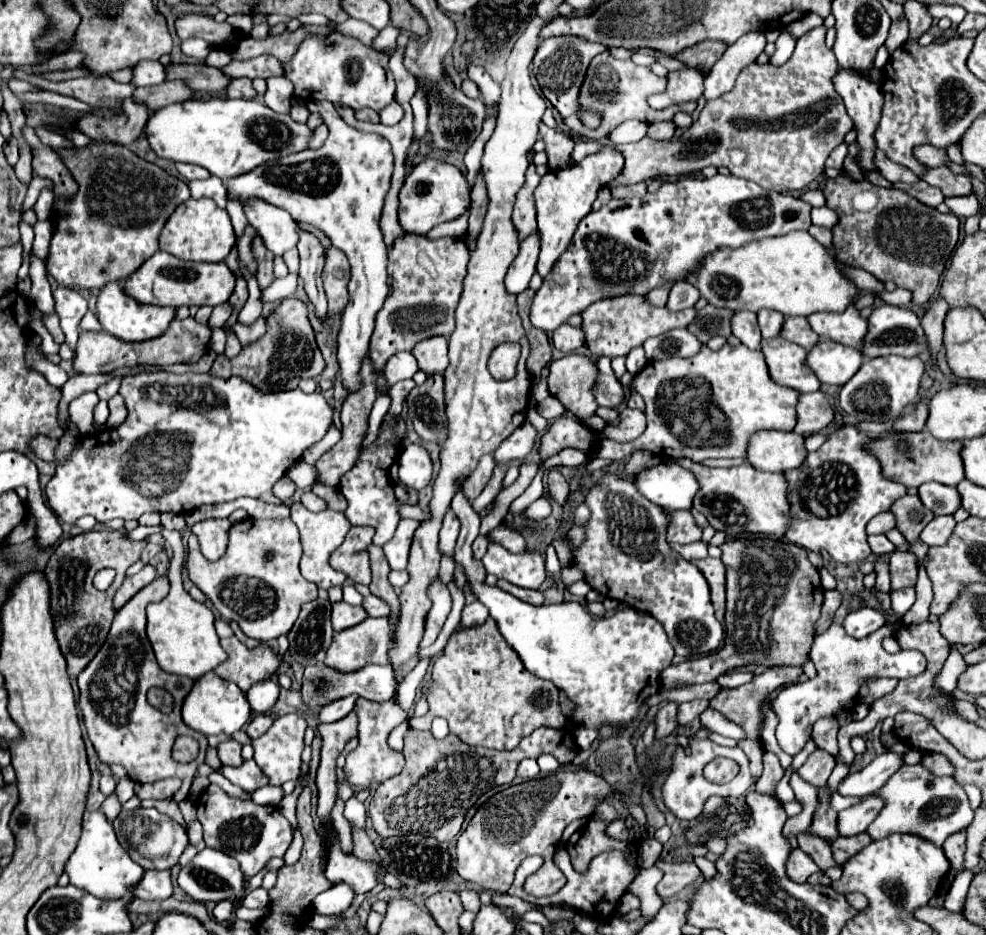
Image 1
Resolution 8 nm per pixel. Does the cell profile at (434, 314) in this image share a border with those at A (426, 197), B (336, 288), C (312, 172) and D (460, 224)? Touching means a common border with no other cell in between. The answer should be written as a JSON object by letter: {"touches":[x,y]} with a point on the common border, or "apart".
{"A":{"touches":[415,233]},"B":"apart","C":{"touches":[383,302]},"D":{"touches":[444,236]}}

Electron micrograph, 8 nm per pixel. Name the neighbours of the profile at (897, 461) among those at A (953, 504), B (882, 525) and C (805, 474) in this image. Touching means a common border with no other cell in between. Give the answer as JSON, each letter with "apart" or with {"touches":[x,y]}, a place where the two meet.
{"A":{"touches":[937,482]},"B":"apart","C":{"touches":[881,468]}}

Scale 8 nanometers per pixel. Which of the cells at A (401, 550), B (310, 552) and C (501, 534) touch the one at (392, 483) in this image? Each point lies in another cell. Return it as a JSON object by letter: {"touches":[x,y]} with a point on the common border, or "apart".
{"A":{"touches":[394,532]},"B":{"touches":[347,518]},"C":"apart"}

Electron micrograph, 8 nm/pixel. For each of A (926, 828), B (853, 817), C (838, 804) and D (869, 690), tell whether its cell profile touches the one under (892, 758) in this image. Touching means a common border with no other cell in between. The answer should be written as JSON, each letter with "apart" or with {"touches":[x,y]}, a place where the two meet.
{"A":{"touches":[889,778]},"B":{"touches":[867,795]},"C":{"touches":[848,796]},"D":"apart"}

